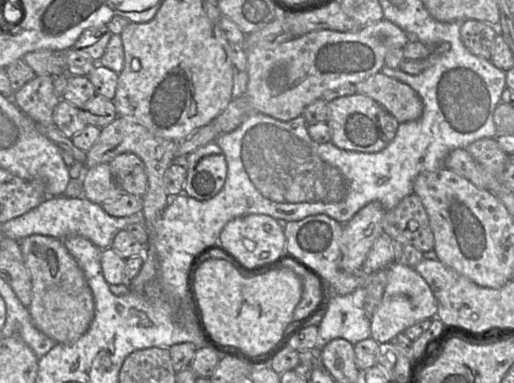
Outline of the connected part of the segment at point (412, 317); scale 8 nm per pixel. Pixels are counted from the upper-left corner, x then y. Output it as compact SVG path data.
M393 262L387 267L387 283L382 300L370 317L371 338L378 343L390 342L415 323L435 318L437 310L437 300L425 279L414 268Z

